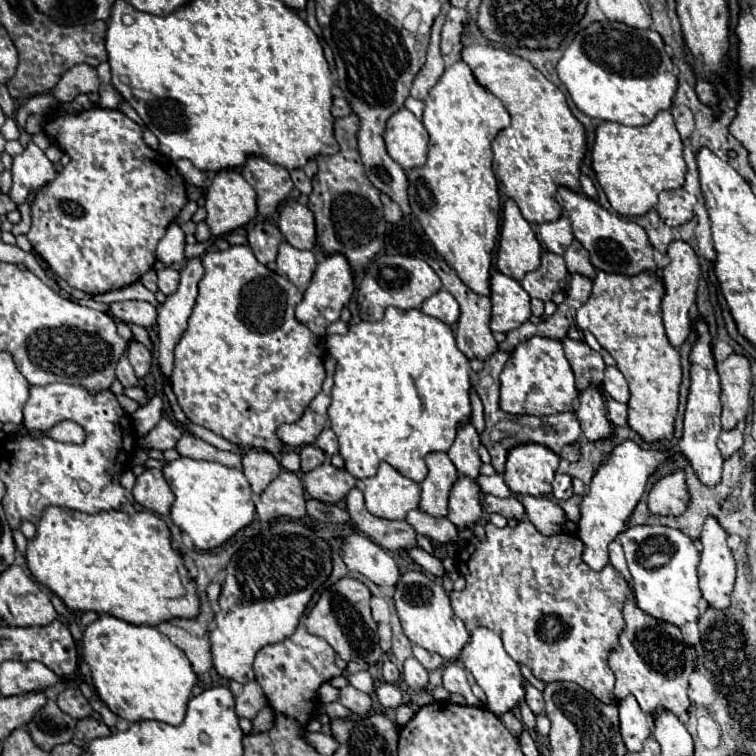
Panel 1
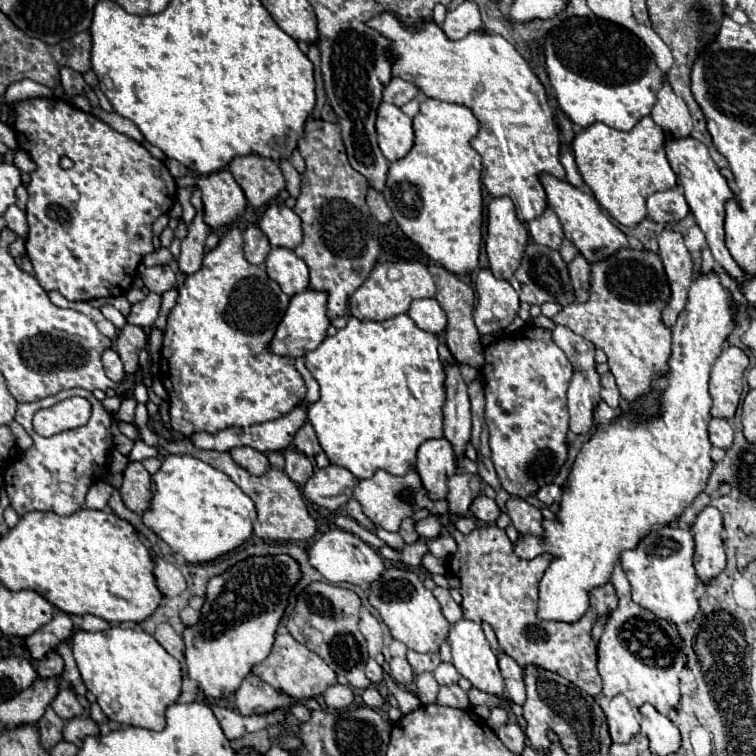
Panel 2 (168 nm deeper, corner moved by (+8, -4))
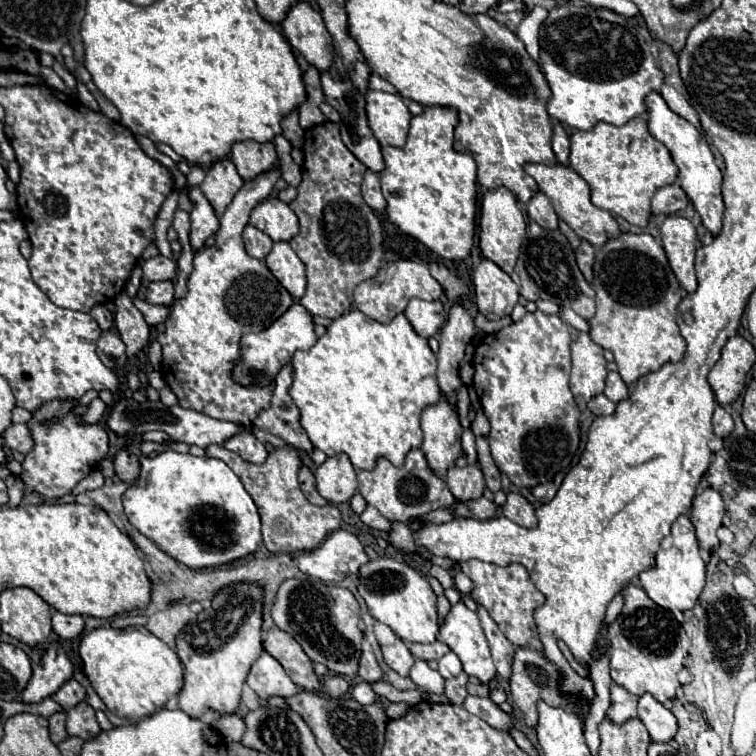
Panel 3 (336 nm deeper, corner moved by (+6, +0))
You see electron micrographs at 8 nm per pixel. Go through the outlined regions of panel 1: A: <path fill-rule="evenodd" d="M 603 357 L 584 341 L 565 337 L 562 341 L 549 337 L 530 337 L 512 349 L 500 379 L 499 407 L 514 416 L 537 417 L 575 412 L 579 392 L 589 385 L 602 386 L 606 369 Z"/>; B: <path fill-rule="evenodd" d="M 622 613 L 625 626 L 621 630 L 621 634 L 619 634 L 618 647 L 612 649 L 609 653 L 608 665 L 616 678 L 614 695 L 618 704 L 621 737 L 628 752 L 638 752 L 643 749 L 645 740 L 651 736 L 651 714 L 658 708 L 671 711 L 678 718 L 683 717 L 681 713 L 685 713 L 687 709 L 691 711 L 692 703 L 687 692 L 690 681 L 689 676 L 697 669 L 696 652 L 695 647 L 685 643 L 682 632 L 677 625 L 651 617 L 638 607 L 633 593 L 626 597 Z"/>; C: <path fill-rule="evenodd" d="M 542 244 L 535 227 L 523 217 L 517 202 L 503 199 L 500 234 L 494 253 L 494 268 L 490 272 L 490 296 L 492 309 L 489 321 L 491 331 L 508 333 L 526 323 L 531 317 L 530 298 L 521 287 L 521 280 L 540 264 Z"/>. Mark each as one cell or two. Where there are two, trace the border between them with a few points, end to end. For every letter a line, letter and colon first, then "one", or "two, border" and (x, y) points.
A: two, border (562, 341), (564, 354), (574, 375), (575, 386), (578, 392)
B: two, border (617, 701), (627, 694), (631, 694), (638, 705), (650, 715)
C: two, border (493, 268), (507, 275), (520, 282)

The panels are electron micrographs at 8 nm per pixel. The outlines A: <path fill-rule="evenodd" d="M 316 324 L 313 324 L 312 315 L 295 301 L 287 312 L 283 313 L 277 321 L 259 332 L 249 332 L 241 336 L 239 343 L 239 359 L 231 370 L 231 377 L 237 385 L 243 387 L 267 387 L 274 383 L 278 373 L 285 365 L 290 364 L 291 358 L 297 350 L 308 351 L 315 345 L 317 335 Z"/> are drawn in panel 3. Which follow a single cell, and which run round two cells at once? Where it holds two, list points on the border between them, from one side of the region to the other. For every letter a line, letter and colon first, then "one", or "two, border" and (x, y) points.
A: one

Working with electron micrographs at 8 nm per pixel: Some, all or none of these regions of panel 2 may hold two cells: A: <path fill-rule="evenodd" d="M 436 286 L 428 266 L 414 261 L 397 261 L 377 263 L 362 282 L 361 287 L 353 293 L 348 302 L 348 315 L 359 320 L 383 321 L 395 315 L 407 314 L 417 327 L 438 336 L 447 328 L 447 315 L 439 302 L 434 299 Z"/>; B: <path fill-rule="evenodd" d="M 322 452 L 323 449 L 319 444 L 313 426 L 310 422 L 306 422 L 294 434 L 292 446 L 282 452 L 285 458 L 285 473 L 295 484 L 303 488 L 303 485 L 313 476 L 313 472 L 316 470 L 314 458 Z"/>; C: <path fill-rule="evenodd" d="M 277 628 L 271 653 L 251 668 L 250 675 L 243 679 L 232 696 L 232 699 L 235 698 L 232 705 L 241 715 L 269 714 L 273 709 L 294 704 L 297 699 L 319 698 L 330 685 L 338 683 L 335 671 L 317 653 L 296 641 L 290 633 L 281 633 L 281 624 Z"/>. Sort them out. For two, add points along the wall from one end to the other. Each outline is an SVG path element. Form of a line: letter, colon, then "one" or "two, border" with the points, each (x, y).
A: two, border (433, 297), (415, 298), (408, 306), (407, 313)
B: two, border (292, 446), (302, 452), (312, 460)
C: two, border (250, 674), (273, 686), (296, 699)

